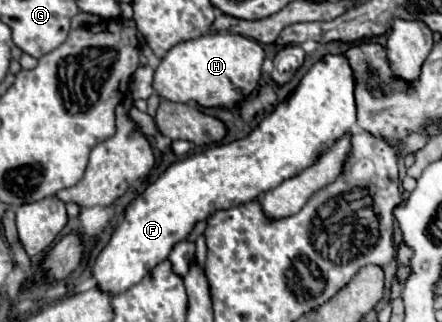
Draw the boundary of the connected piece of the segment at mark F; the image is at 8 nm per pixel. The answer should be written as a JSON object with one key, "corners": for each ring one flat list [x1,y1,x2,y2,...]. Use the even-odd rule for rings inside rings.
{"corners":[[326,55,308,69,300,85,296,87,296,91,282,105,278,105,248,137,232,141,232,143,208,147,202,153,196,153,178,163,172,163,164,175,160,175,154,183,150,183,144,189,144,193,140,193,128,205,124,221,116,227,110,243,98,255,96,265,94,265,94,277,98,279,98,287,102,291,108,291,110,295,130,289,132,285,142,281,158,263,166,261,172,247,188,239,196,223,206,221,216,211,230,209,246,201,254,201,264,191,274,189,284,179,290,179,296,173,300,173,304,167,310,167,338,137,348,133,352,125,356,123,354,87,356,87,356,79,348,63,348,57]]}

